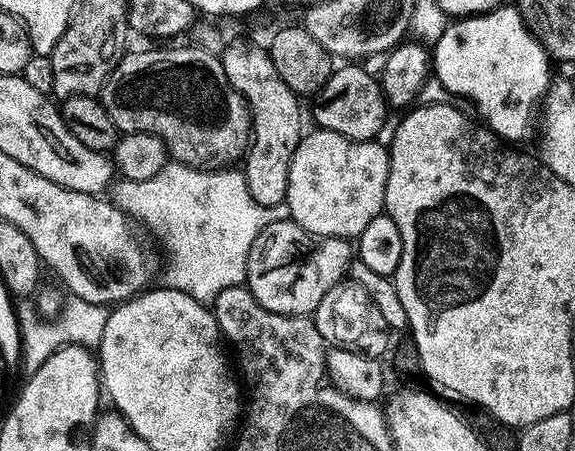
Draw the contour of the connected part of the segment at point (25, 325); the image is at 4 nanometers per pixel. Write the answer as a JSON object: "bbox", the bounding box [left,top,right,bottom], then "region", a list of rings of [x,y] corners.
{"bbox":[16,297,109,375],"region":[[[70,297],[63,305],[56,318],[42,320],[32,305],[19,304],[16,309],[17,323],[21,338],[21,366],[26,375],[32,374],[61,346],[80,345],[88,348],[98,347],[103,339],[105,324],[108,322],[109,312],[104,306],[94,302],[85,302],[77,297]]]}

